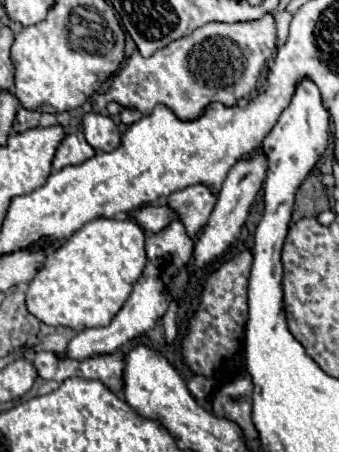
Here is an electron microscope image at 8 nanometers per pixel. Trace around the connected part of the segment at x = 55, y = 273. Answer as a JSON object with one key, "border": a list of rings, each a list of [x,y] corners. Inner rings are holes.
{"border":[[[100,216],[88,222],[84,228],[80,228],[60,248],[46,254],[46,260],[42,262],[36,276],[28,284],[26,308],[32,316],[36,316],[40,322],[48,326],[66,326],[66,328],[106,326],[130,296],[134,282],[144,270],[144,264],[146,264],[146,252],[144,252],[142,228],[130,218],[114,220]]]}

